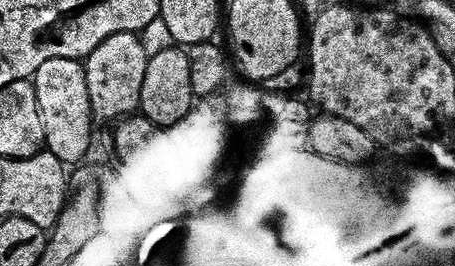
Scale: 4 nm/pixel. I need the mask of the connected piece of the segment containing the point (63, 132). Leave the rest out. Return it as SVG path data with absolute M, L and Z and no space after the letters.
M53 57L37 68L33 82L46 150L51 151L53 157L57 157L65 165L81 162L91 147L91 123L93 124L84 64L69 57Z

